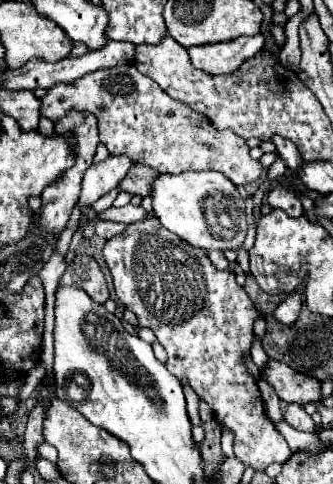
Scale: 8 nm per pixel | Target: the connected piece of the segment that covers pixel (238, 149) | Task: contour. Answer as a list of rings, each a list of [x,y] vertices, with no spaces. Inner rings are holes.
[[[135,65],[99,69],[99,71],[93,71],[85,77],[81,77],[79,81],[75,81],[71,85],[57,83],[55,87],[51,87],[47,91],[47,95],[43,97],[41,103],[43,103],[41,115],[49,117],[51,121],[61,119],[71,109],[91,111],[99,121],[99,139],[101,139],[101,143],[107,145],[109,153],[129,155],[129,159],[133,163],[145,163],[145,165],[157,169],[159,173],[181,175],[185,171],[211,169],[211,171],[223,173],[235,185],[247,185],[251,181],[257,181],[263,173],[261,163],[253,161],[249,157],[249,147],[245,145],[245,139],[239,139],[239,135],[235,135],[233,131],[215,131],[215,127],[211,127],[207,123],[207,119],[203,119],[203,115],[191,111],[185,103],[179,103],[179,101],[171,99],[163,89],[157,87],[155,81],[141,75],[135,69]]]

